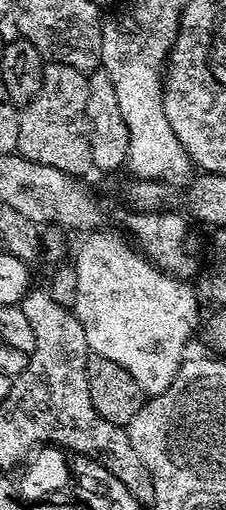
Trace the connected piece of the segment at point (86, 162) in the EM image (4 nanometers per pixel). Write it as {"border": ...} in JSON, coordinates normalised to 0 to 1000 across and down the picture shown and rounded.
{"border":[[[204,120],[190,165],[155,188],[88,218],[84,275],[71,300],[155,322],[208,322],[261,329],[261,337],[376,345],[416,331],[403,314],[403,275],[376,235],[385,220],[389,151],[363,139],[296,125]]]}

